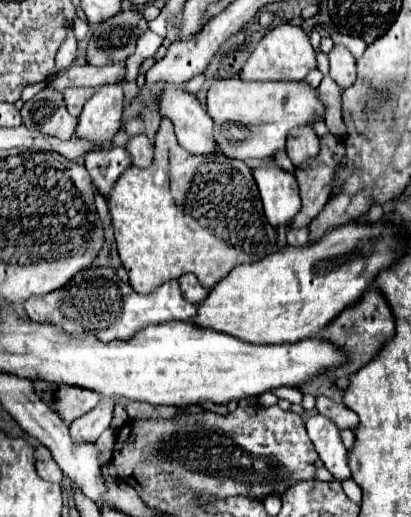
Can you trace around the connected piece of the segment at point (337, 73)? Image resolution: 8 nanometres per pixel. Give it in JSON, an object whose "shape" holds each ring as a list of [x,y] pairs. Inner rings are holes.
{"shape":[[[335,45],[329,53],[331,61],[331,79],[341,87],[347,89],[355,81],[355,57],[349,53],[347,47]]]}

